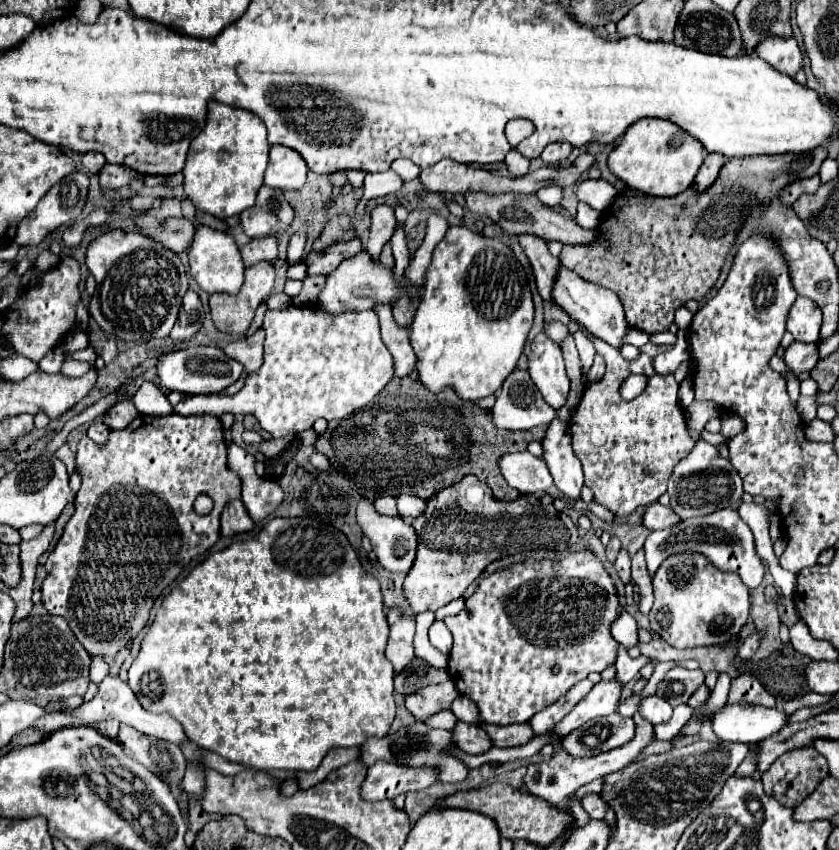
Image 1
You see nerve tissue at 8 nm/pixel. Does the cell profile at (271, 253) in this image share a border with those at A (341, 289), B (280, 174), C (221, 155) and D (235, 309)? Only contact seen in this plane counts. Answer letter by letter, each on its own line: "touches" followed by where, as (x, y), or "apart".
A: apart
B: apart
C: apart
D: touches (260, 262)

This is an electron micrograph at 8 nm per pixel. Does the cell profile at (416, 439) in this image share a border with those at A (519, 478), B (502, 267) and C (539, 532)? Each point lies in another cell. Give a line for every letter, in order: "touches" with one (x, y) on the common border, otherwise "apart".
A: touches (501, 471)
B: touches (442, 390)
C: touches (479, 480)

